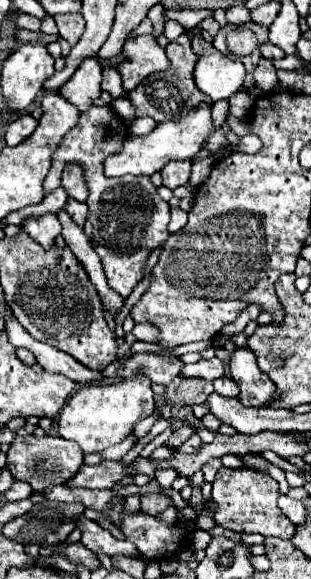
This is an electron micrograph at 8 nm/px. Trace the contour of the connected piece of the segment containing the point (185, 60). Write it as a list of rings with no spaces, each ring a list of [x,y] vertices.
[[[182,34],[178,40],[174,40],[166,46],[166,54],[168,54],[170,68],[166,72],[150,74],[132,92],[128,92],[128,98],[136,106],[136,116],[150,116],[156,122],[180,120],[184,114],[188,114],[188,110],[196,108],[200,102],[212,102],[194,84],[192,70],[194,70],[194,64],[196,64],[196,54],[192,52],[190,38],[186,34]]]

